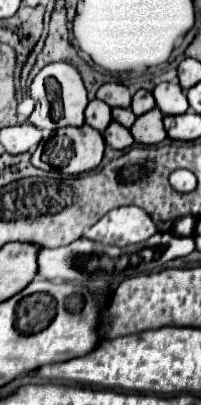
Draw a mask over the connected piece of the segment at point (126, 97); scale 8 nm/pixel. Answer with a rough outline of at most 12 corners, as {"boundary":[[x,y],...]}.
{"boundary":[[103,83],[97,99],[109,107],[129,107],[131,93],[123,83]]}

